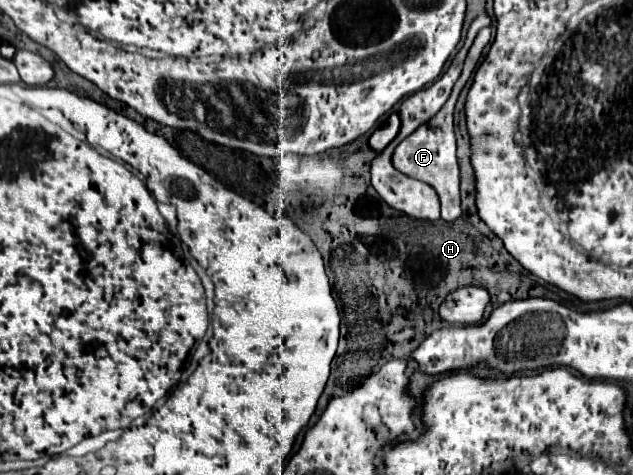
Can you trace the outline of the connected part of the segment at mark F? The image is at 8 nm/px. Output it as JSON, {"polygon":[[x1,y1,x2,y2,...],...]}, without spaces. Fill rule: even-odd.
{"polygon":[[483,28,471,50,469,50,469,56,465,60,465,68,457,80,457,84,453,86,453,92,449,96,449,100,445,102,445,106,437,112,437,116,433,116,429,122,421,124,411,136,407,136,393,152,393,166,411,176,411,178,417,178,417,180,423,180,427,182,429,186,435,188,435,192,439,194,439,200,441,200,441,218,443,220,455,220,461,216,461,202,459,202,459,166,457,166,457,158,455,158,455,134,453,134,453,108,455,108,455,102,459,98,459,92,463,90,463,86,467,84,467,80,471,78,471,72,475,70,479,58,481,58,481,52,483,48,489,44,491,40,491,28]]}

